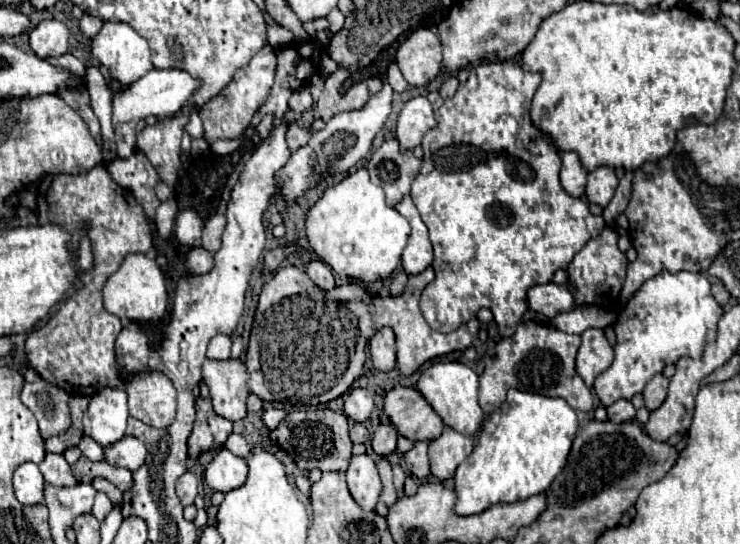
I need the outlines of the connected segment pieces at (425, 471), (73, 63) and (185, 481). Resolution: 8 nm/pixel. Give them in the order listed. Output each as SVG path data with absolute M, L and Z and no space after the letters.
M418 441L406 455L404 455L404 463L406 469L418 477L418 479L426 479L430 475L430 463L428 463L428 443L426 441Z
M64 53L64 55L60 55L60 57L52 57L52 59L48 59L52 65L60 65L60 67L66 67L66 69L70 69L72 73L76 73L76 75L84 75L84 65L72 55L72 53Z
M184 473L182 477L178 477L176 481L176 493L178 493L178 499L184 507L192 505L194 499L196 499L196 487L198 487L198 479L194 473Z

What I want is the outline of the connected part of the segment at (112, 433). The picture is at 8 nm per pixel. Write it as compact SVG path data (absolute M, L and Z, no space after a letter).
M102 389L92 397L88 411L84 413L84 435L96 443L108 447L124 437L128 419L126 393L122 389Z

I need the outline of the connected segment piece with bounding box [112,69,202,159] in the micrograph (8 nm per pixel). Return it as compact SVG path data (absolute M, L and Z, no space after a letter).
M152 69L142 79L132 83L130 87L118 91L114 95L114 113L112 125L116 131L116 157L126 159L134 153L136 147L136 125L140 119L150 115L164 115L172 117L180 107L190 103L190 97L202 87L202 81L192 77L188 71L182 69Z

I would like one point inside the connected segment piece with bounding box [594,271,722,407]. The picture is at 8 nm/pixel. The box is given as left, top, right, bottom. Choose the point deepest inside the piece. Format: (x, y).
(674, 314)

